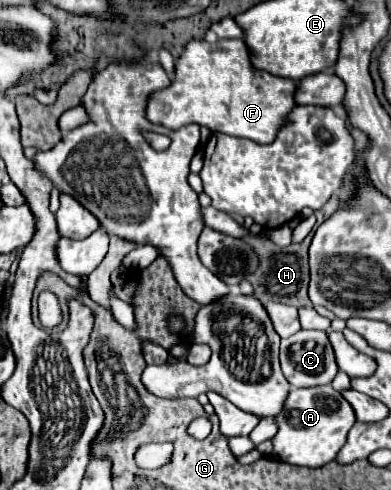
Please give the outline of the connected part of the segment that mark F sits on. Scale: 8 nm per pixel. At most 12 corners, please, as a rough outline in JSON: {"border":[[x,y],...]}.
{"border":[[192,40],[150,122],[270,144],[296,80],[244,40]]}

